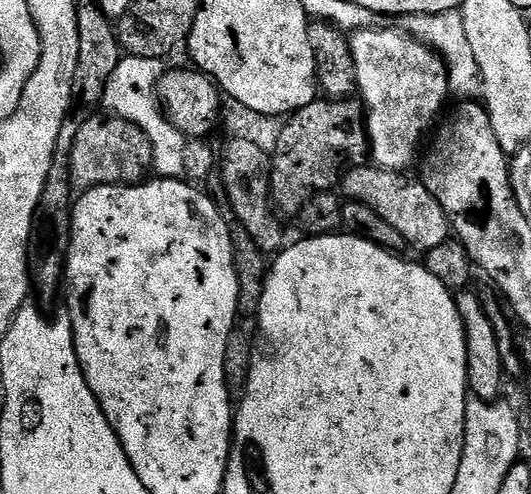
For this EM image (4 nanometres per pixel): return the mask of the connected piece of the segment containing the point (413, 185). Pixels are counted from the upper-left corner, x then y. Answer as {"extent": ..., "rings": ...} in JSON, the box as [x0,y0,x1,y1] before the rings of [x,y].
{"extent":[342,165,451,253],"rings":[[[367,165],[350,171],[342,179],[342,187],[346,190],[345,198],[355,203],[368,205],[368,209],[376,209],[400,237],[411,247],[419,247],[422,253],[430,251],[451,238],[450,218],[444,213],[440,201],[428,193],[428,189],[417,178],[409,179],[409,174],[396,171],[383,171],[381,167]]]}

